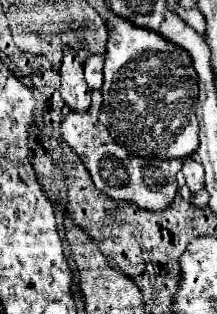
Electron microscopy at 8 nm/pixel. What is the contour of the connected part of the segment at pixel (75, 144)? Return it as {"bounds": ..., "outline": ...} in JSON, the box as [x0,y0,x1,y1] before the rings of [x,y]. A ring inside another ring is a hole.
{"bounds":[61,91,181,209],"outline":[[[93,91],[93,101],[87,111],[69,111],[61,123],[63,139],[75,149],[75,153],[83,159],[87,171],[97,189],[105,191],[113,199],[125,199],[137,203],[141,209],[165,209],[173,195],[177,193],[179,185],[175,181],[175,173],[181,169],[179,159],[147,159],[125,151],[105,127],[97,123],[97,111],[101,107],[101,91]]]}

